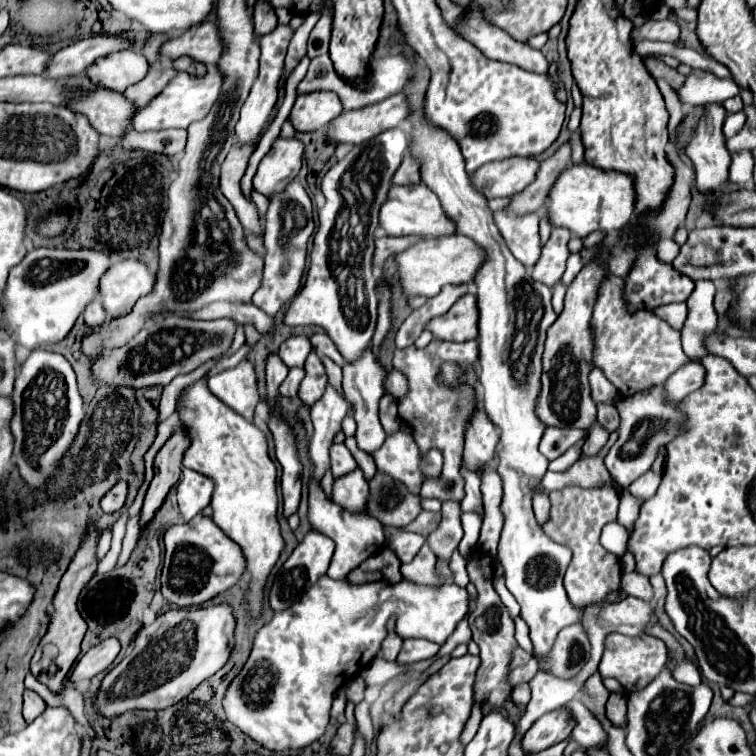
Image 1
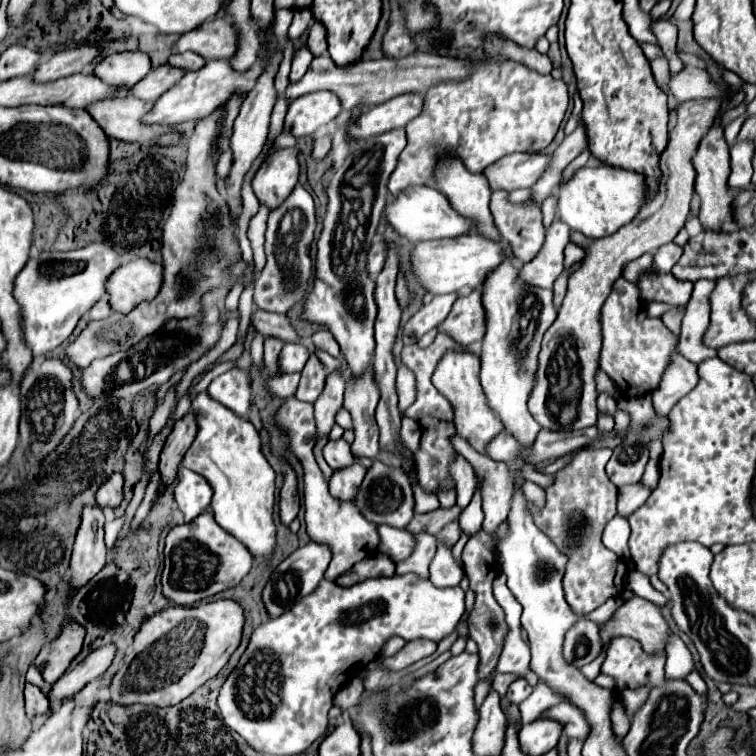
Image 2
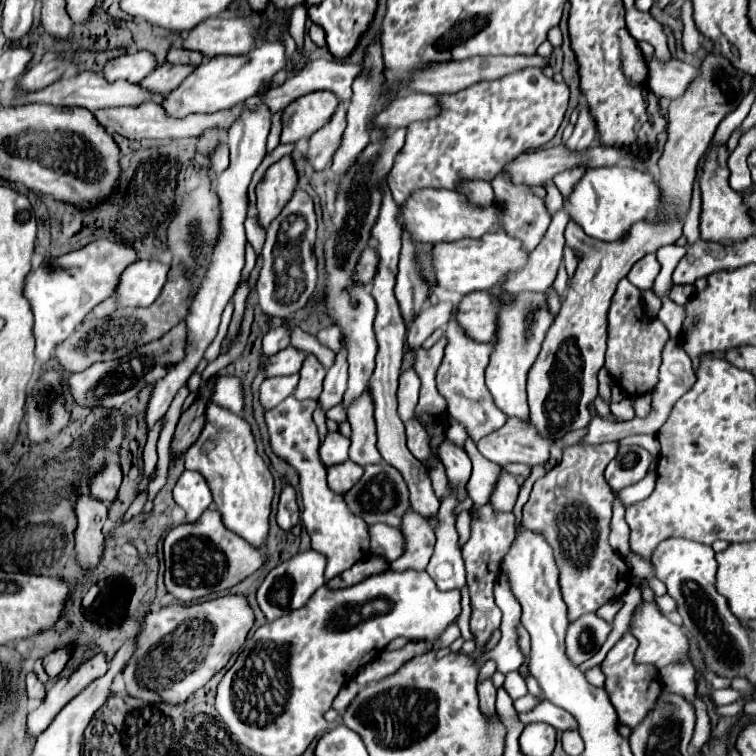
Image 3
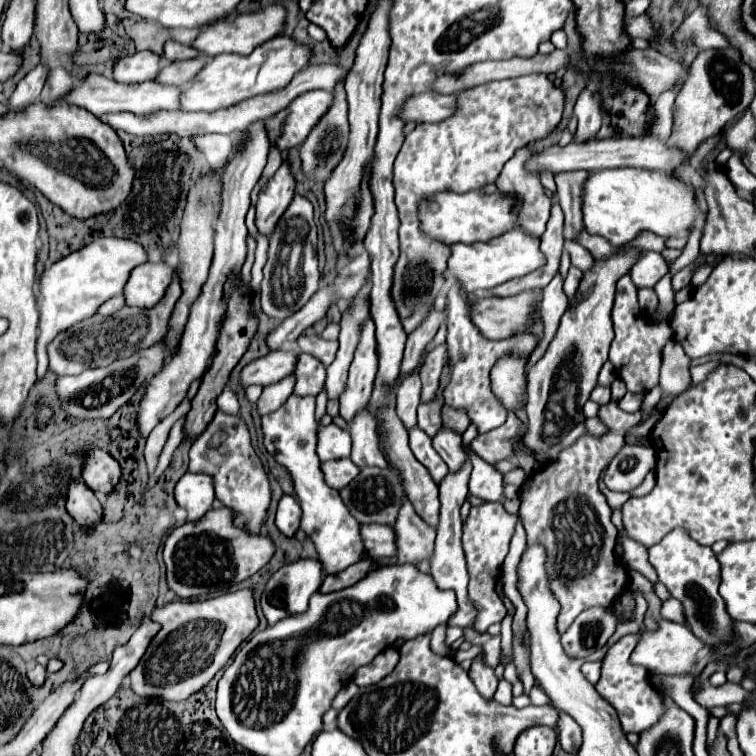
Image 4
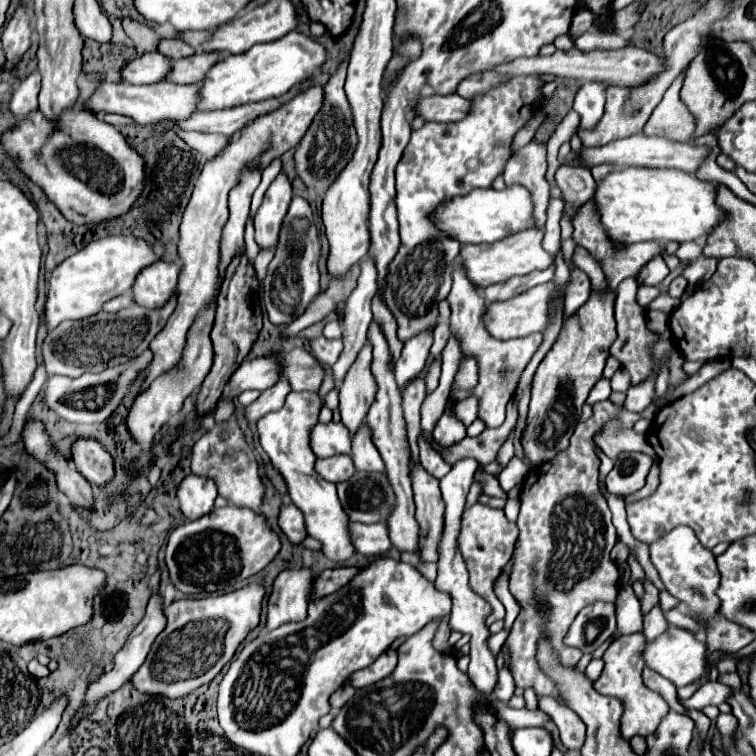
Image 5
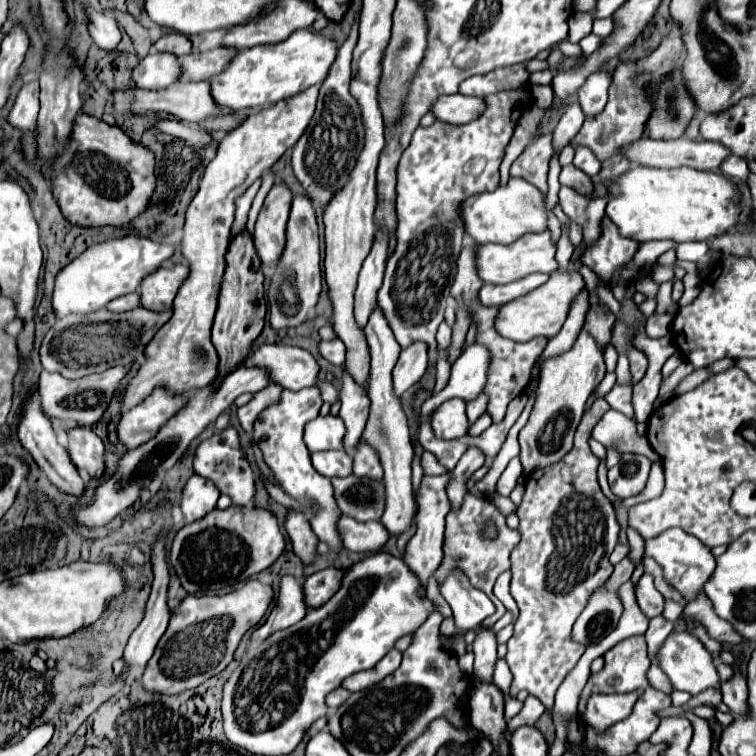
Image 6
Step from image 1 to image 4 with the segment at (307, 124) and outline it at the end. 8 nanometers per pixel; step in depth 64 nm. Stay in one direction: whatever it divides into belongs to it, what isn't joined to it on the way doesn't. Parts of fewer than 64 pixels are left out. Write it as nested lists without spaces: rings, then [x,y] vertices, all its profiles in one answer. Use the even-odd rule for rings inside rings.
[[[312,90],[304,96],[298,96],[288,108],[280,110],[270,122],[266,122],[270,142],[274,142],[280,150],[302,144],[330,106],[332,92]]]

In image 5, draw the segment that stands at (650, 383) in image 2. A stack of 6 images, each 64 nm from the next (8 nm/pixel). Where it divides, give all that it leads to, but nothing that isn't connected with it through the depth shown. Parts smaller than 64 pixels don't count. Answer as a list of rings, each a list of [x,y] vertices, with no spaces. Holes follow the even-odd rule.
[[[624,278],[618,284],[618,292],[616,292],[616,324],[618,324],[618,338],[614,340],[614,344],[610,346],[610,354],[622,364],[622,368],[628,370],[630,374],[630,384],[636,386],[640,384],[644,378],[648,378],[652,374],[654,362],[652,362],[652,352],[650,346],[662,339],[668,338],[670,332],[667,331],[663,334],[653,334],[646,328],[646,310],[638,306],[636,302],[636,288],[638,282],[636,278]]]

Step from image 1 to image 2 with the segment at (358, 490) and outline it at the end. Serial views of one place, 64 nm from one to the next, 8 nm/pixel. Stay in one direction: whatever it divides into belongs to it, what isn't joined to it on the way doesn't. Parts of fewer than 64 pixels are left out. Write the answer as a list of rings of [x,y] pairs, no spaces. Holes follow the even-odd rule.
[[[358,462],[352,464],[352,468],[346,468],[344,472],[334,472],[330,478],[330,494],[344,502],[354,502],[358,494],[358,486],[362,484],[366,474],[366,468]]]

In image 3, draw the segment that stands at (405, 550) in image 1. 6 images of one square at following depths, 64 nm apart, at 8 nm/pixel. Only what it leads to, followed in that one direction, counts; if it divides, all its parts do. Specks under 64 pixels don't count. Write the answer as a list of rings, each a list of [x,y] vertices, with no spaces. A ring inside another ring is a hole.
[[[388,524],[370,526],[372,536],[372,552],[384,556],[388,562],[394,562],[400,554],[404,554],[404,534],[400,528],[392,528]]]

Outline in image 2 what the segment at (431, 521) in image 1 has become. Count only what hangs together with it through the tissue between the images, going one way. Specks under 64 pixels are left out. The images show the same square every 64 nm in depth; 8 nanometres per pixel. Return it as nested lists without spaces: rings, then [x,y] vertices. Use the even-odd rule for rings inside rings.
[[[456,505],[452,508],[439,508],[435,511],[425,513],[423,514],[423,529],[422,523],[418,522],[418,529],[415,528],[415,532],[419,533],[423,530],[424,532],[435,535],[448,522],[451,522],[454,519],[458,519],[461,511],[461,508]]]

